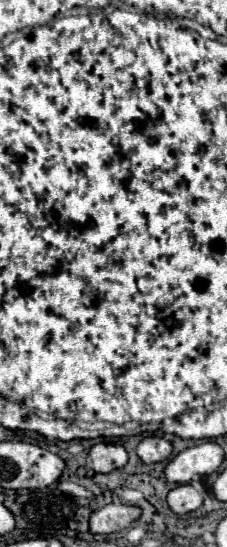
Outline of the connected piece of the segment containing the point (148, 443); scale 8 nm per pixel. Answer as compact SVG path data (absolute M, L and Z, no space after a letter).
M146 436L140 444L138 444L138 456L142 458L142 462L146 464L154 464L154 462L162 462L172 454L172 444L160 436Z

